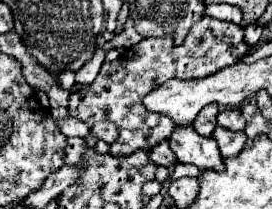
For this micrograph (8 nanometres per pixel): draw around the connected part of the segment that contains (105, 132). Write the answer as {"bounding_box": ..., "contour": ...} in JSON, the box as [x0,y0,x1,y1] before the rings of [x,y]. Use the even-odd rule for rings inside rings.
{"bounding_box":[86,123,118,149],"contour":[[[96,123],[96,127],[90,129],[90,137],[86,137],[90,149],[94,145],[94,139],[118,139],[118,127],[112,123]]]}

